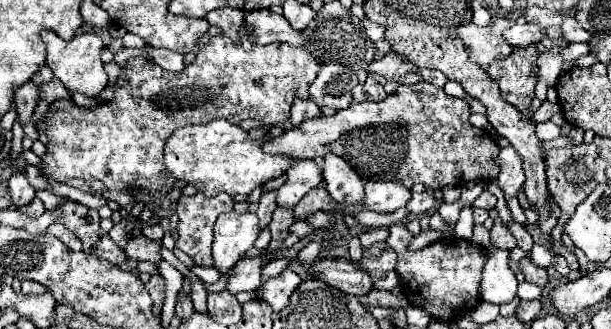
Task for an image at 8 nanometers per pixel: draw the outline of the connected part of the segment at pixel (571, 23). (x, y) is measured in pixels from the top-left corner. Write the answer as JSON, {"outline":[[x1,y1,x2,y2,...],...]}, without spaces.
{"outline":[[564,18,562,26,560,26,560,32,562,32,562,40,564,42,586,42,590,40,590,34,586,34,586,30,582,30,578,26,578,20,576,18]]}

